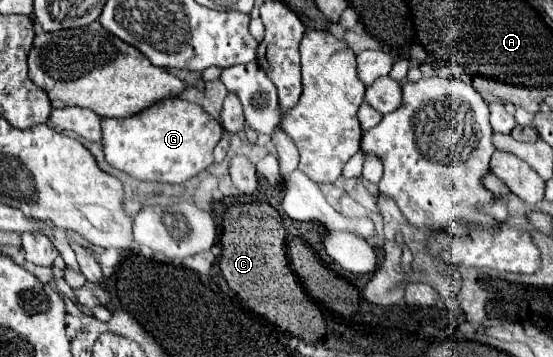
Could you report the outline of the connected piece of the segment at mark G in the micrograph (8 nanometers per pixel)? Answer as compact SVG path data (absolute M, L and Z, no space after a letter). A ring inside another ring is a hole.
M182 98L152 106L136 118L106 118L102 122L102 142L106 162L138 180L182 184L212 164L212 150L222 138L222 124L198 104Z

